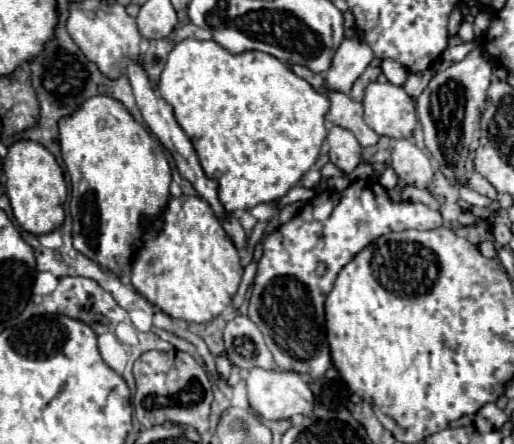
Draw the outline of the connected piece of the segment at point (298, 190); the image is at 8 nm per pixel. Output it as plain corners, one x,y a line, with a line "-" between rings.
295,186
278,202
278,211
281,211
286,205
295,202
306,203
315,196
315,190
306,189
302,186

